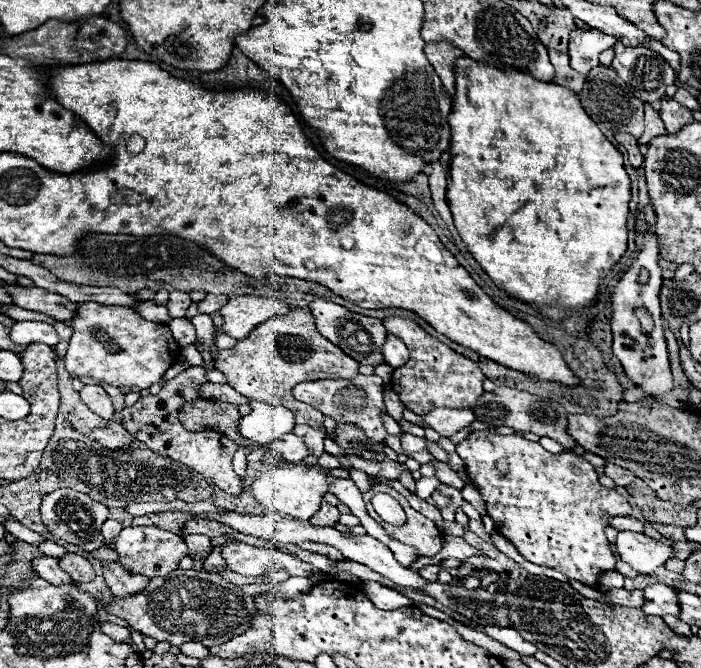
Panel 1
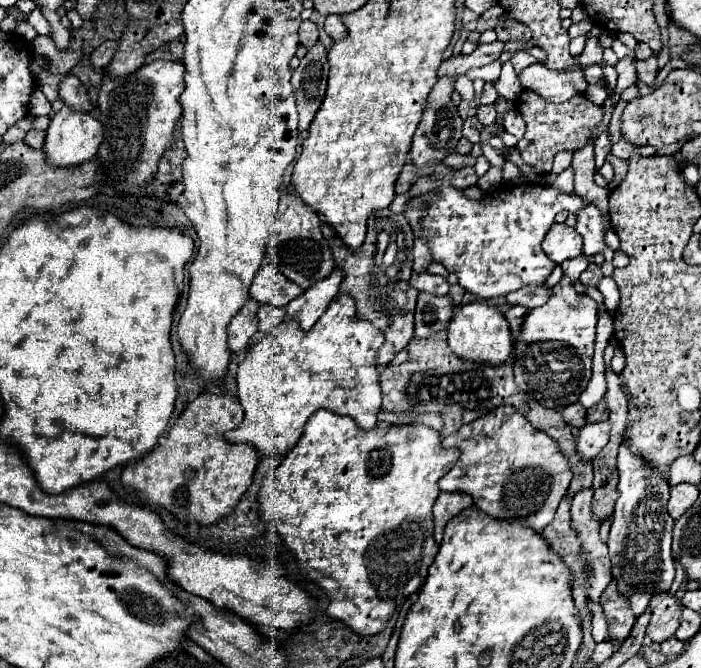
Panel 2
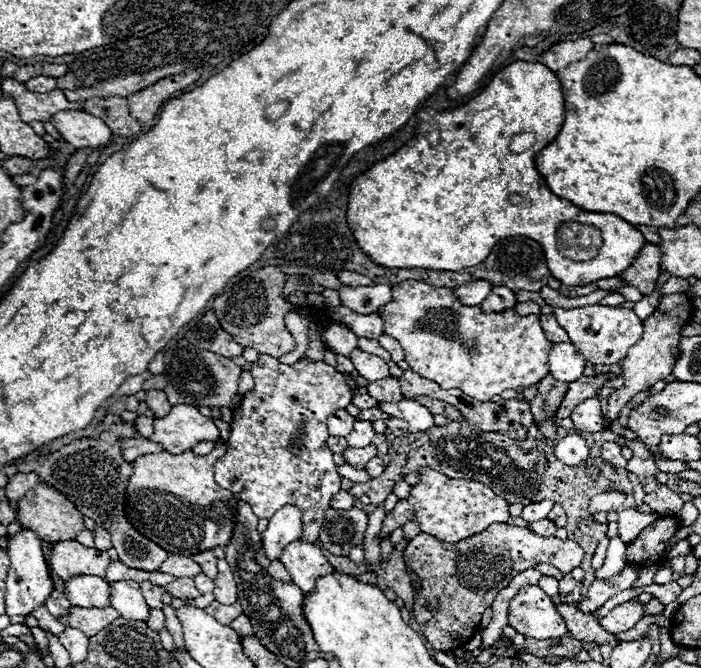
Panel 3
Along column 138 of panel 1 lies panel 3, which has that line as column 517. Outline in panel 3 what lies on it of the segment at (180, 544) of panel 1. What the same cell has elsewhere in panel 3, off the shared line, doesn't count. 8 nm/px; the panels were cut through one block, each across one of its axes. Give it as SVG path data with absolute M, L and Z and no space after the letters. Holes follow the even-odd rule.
M492 524L484 532L456 544L420 532L404 548L406 566L422 578L422 594L414 596L414 618L432 648L450 652L478 632L482 612L492 604L498 590L508 586L508 580L516 572L538 564L552 564L562 574L570 574L582 564L582 558L584 550L574 540L536 536L528 528L514 524Z

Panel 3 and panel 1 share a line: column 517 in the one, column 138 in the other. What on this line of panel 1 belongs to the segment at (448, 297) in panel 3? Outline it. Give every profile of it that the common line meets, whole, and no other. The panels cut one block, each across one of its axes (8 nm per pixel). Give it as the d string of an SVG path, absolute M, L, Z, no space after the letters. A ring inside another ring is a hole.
M84 302L76 308L68 326L74 334L64 362L72 376L88 376L102 384L144 390L160 382L166 370L180 356L180 346L172 338L170 328L166 324L144 320L130 306L102 306L98 302Z

